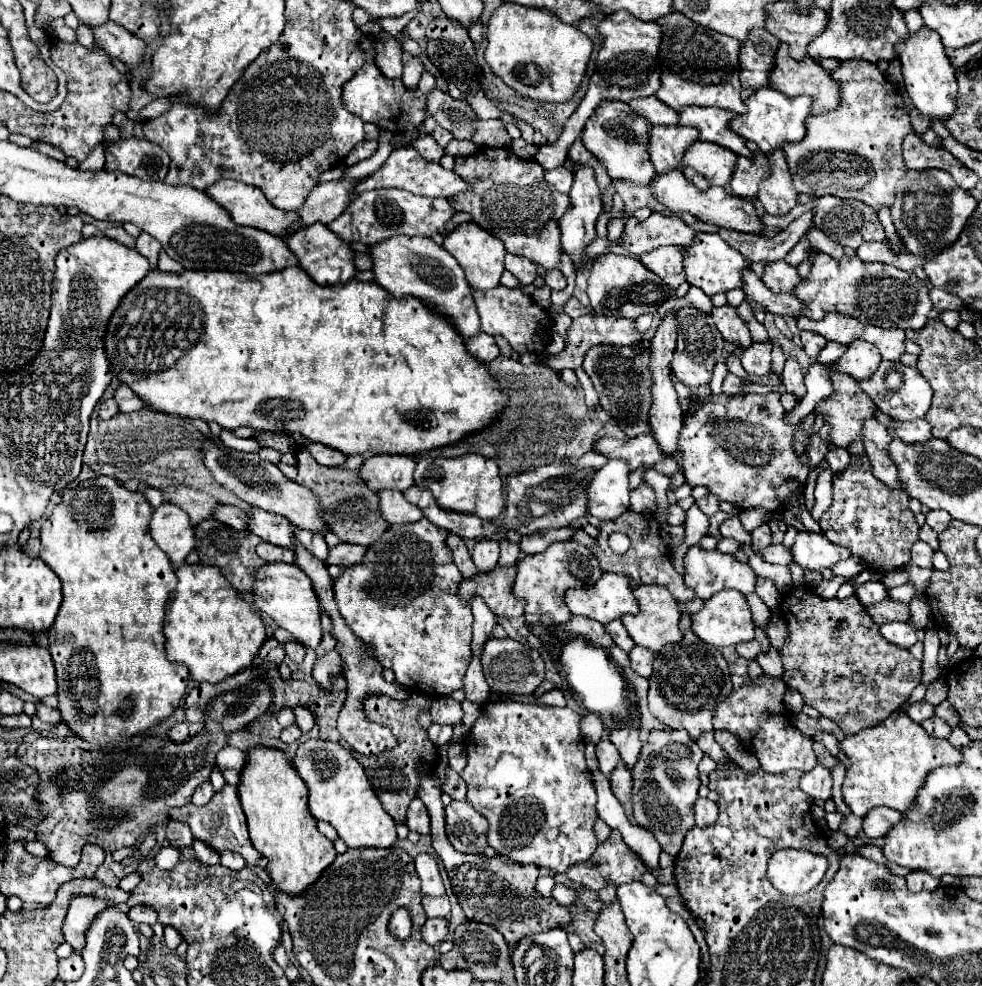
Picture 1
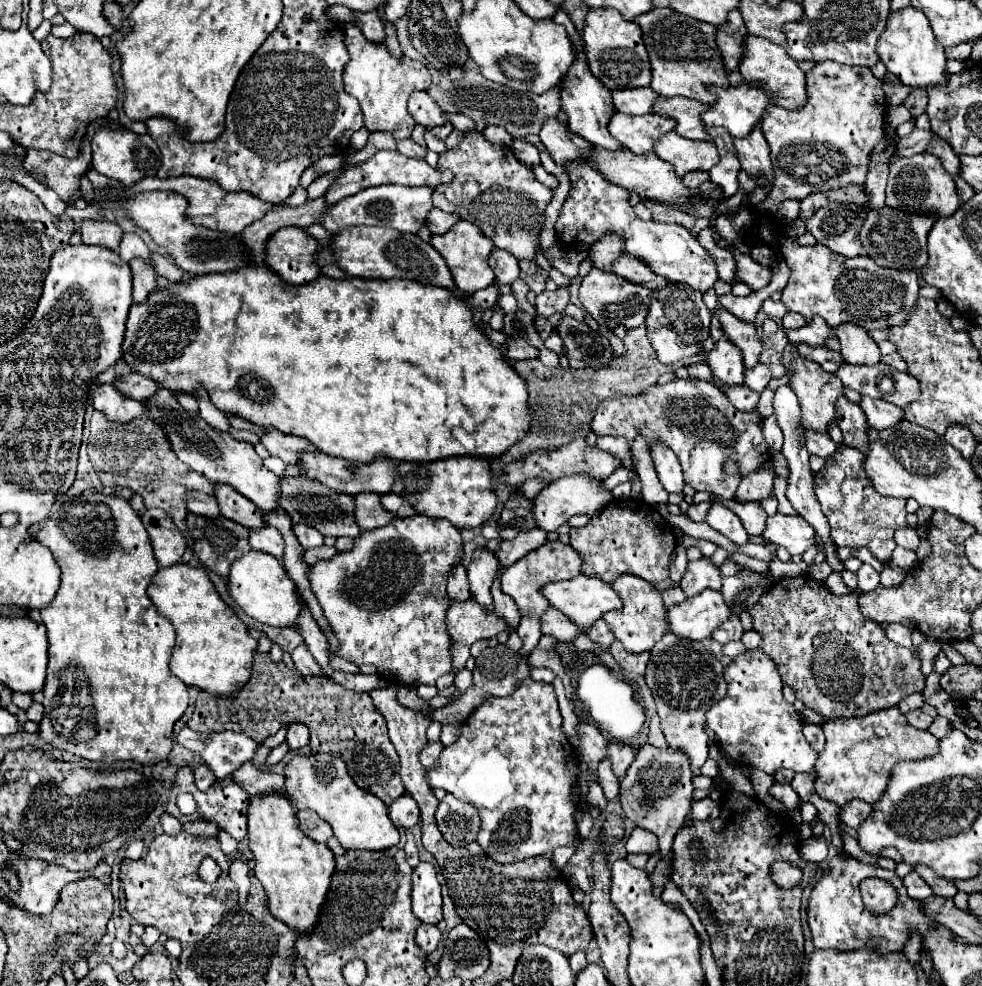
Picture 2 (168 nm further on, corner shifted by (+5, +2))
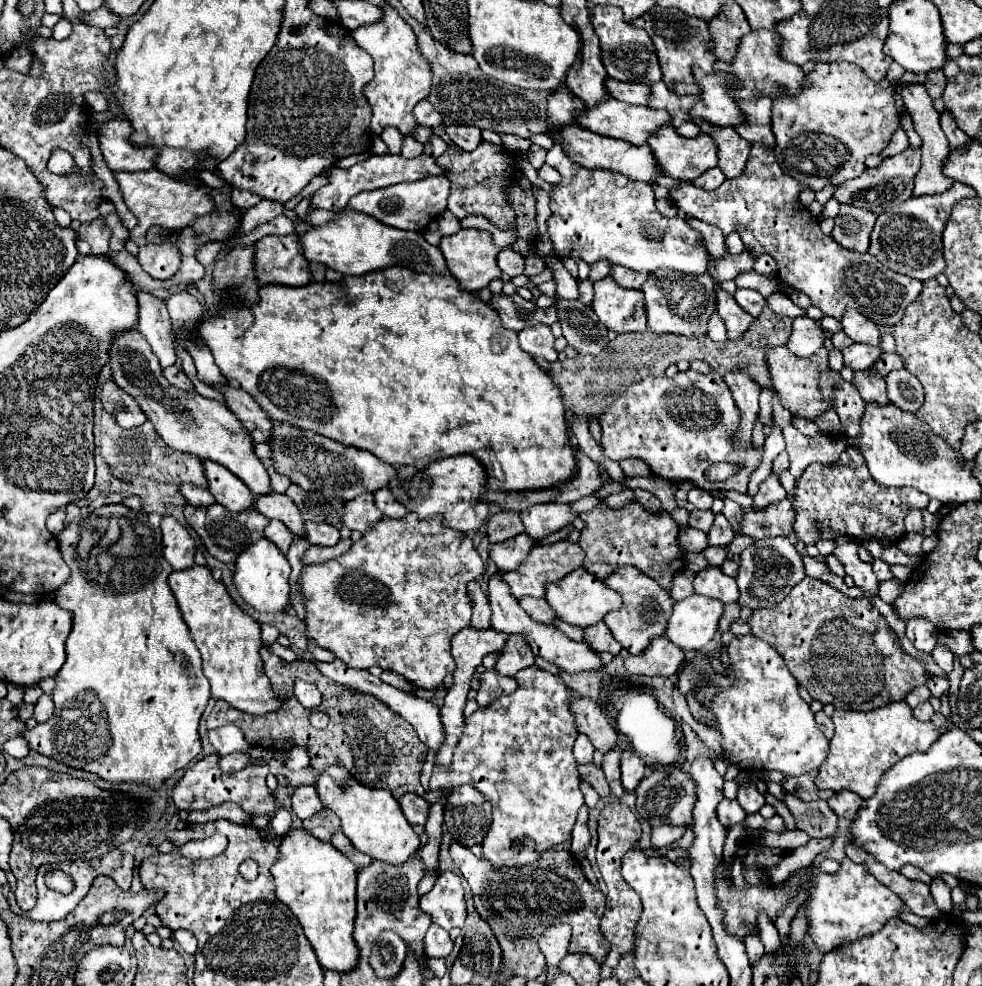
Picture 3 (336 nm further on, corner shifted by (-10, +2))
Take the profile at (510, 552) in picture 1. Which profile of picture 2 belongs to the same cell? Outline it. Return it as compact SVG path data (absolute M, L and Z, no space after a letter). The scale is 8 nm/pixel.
M496 578L494 586L492 586L492 596L494 596L494 612L506 620L510 632L516 632L516 626L520 622L520 610L516 606L516 602L506 596L506 594L500 594L500 582Z

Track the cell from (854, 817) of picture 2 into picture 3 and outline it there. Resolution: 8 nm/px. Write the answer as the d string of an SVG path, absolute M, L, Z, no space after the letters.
M839 792L835 794L833 798L829 798L829 808L841 816L841 818L847 818L847 820L855 820L857 818L857 812L863 804L863 798L853 794L853 792Z

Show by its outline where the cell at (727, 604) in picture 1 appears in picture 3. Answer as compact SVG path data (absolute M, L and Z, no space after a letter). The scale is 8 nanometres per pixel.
M693 594L681 602L675 602L665 636L677 646L681 646L683 650L701 650L709 640L713 640L715 632L719 630L721 616L723 616L723 602L719 602L717 598Z

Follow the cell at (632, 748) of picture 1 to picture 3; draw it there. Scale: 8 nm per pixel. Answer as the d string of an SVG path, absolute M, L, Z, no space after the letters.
M625 750L621 754L621 782L625 790L633 792L643 776L645 776L645 762L633 750Z

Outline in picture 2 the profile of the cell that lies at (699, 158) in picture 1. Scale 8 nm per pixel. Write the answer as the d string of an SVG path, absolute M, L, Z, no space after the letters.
M676 132L664 134L656 142L656 156L670 162L676 174L684 176L692 170L710 170L718 162L718 150L712 142L696 142L680 138Z

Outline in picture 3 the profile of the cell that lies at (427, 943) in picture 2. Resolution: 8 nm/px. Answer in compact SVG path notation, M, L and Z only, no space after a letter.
M433 924L425 934L425 954L429 958L445 958L451 954L451 950L453 940L449 938L449 932Z

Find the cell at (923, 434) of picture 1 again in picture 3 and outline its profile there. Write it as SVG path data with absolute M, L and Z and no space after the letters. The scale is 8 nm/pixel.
M855 372L855 386L865 402L875 402L879 406L889 404L883 378L871 378L865 372Z

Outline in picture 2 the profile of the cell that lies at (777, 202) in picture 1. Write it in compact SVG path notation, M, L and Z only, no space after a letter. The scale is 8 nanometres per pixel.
M756 126L756 130L752 130L752 134L748 134L748 138L732 138L734 148L736 148L736 156L740 160L740 164L744 166L744 170L748 174L766 174L768 178L768 186L772 186L774 178L772 178L772 166L770 166L770 148L768 142L762 134L762 128Z

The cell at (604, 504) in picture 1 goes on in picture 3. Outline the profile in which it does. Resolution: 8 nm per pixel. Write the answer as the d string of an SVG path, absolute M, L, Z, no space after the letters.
M559 502L535 504L523 512L525 532L535 540L541 540L551 532L561 530L563 526L571 524L575 518L577 512L571 510L571 504L559 504Z

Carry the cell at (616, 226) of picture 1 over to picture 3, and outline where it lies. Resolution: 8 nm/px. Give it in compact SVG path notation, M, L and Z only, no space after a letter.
M588 278L579 284L579 292L580 292L580 302L583 302L586 306L590 306L593 296L593 282L591 282Z

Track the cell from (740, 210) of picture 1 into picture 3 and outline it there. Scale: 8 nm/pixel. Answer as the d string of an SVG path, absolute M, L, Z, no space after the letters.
M567 126L567 130L561 130L559 136L563 140L563 148L567 150L569 158L591 170L609 170L613 174L623 174L629 180L645 182L645 184L655 184L655 178L659 178L663 174L661 166L655 160L655 154L649 146L633 146L629 142L601 136L601 134L595 134L587 128L579 128L579 126Z

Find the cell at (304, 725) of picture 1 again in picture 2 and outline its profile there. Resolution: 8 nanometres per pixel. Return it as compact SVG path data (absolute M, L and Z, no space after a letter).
M290 724L286 734L288 750L300 750L308 744L308 728L304 724Z

